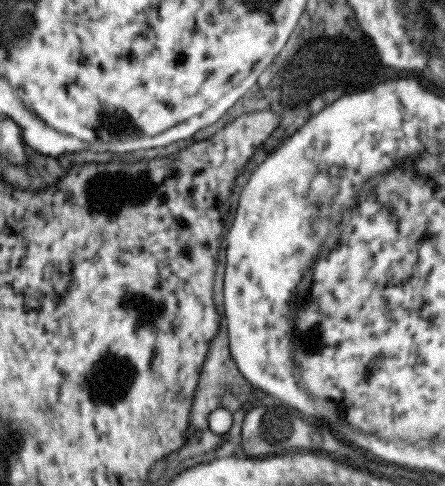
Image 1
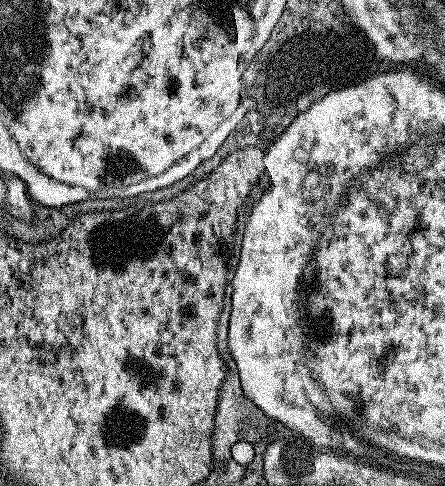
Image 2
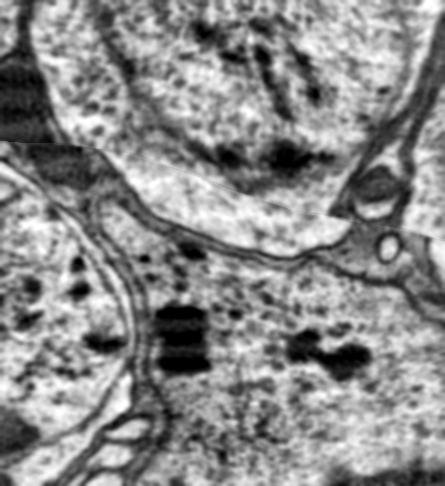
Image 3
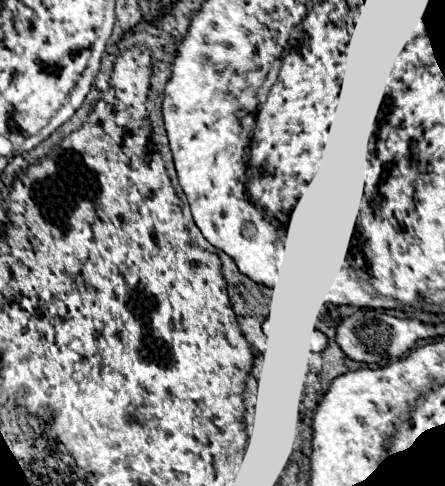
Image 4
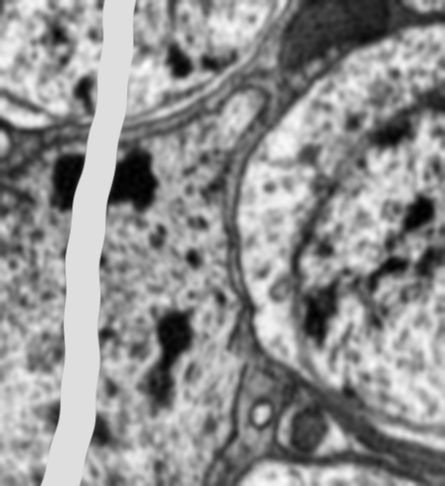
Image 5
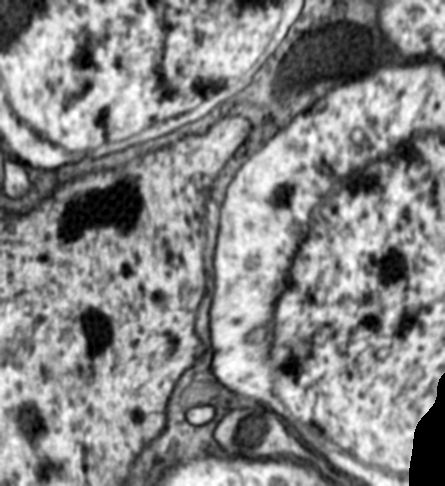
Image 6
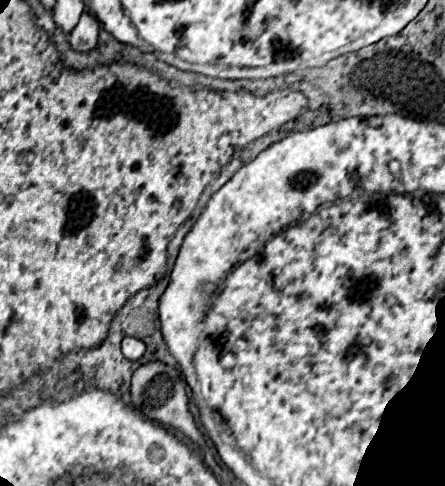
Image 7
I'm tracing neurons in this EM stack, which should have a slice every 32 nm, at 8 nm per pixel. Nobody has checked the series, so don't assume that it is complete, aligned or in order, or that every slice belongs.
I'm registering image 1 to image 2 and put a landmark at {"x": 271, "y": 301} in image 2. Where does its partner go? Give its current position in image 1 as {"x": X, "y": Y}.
{"x": 262, "y": 271}

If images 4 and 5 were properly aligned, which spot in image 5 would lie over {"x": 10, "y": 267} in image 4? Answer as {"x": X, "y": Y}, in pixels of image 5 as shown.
{"x": 19, "y": 220}

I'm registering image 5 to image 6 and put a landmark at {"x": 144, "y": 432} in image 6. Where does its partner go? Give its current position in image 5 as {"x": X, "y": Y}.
{"x": 217, "y": 441}

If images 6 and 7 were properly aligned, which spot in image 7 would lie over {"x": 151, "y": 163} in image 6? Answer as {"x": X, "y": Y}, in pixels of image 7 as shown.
{"x": 201, "y": 99}

